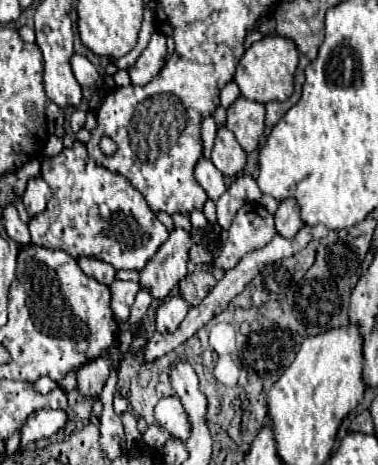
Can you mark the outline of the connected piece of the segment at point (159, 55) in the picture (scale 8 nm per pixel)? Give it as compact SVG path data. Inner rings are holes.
M153 33L147 49L143 55L137 59L137 63L129 69L131 83L133 85L145 85L153 77L159 75L159 71L165 65L165 55L167 55L167 45L165 45L165 35L163 33Z

